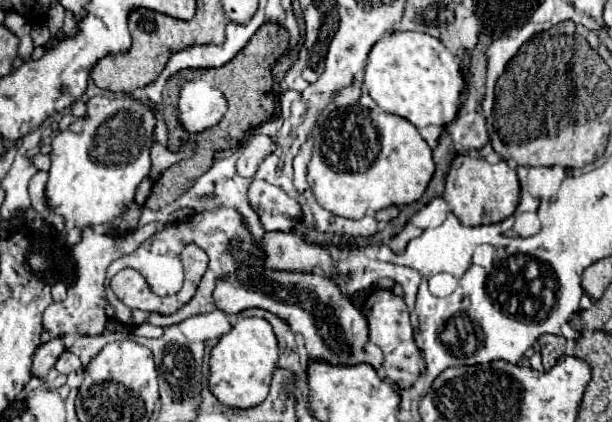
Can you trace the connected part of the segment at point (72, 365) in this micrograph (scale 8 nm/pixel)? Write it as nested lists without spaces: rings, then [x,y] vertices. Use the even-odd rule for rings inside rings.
[[[65,351],[65,353],[59,357],[59,361],[55,363],[55,369],[57,369],[59,373],[63,373],[63,375],[69,375],[69,373],[75,373],[75,371],[81,369],[81,361],[79,361],[79,357],[75,357],[71,351]]]

